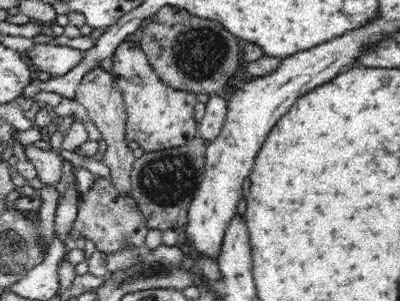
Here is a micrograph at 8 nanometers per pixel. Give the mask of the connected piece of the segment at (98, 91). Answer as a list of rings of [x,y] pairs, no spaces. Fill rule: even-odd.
[[[97,67],[88,72],[77,85],[75,99],[88,110],[89,116],[100,130],[103,137],[103,148],[99,157],[103,164],[111,169],[109,178],[113,181],[116,190],[127,196],[127,193],[132,190],[130,174],[136,159],[133,155],[133,150],[127,146],[127,138],[125,136],[127,113],[119,85],[109,71]]]

